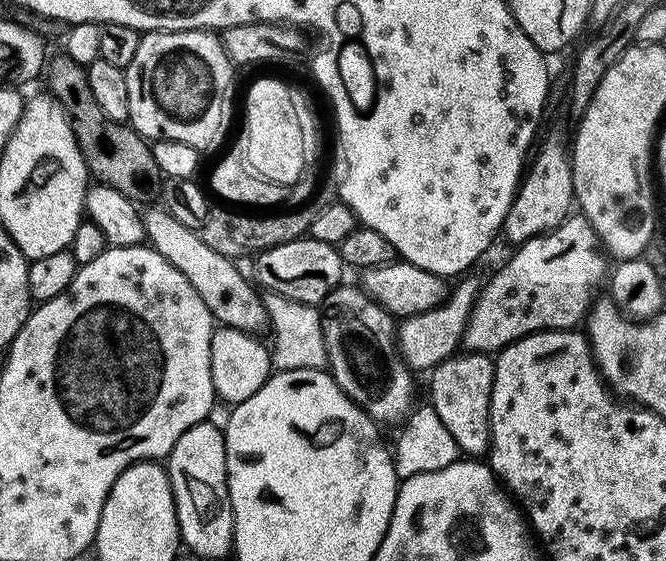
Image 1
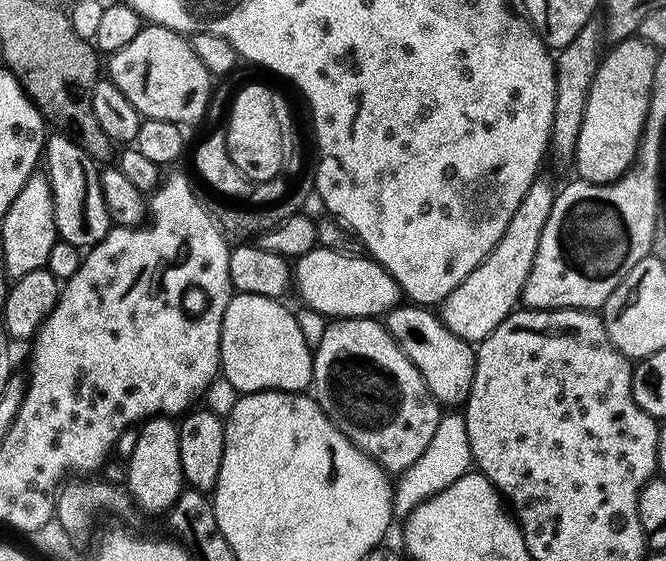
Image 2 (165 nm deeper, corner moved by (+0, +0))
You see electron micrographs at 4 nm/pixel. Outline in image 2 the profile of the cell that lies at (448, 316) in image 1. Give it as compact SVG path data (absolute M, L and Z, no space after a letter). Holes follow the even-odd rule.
M544 178L536 179L526 190L526 198L518 202L518 210L514 210L514 218L510 218L510 226L502 234L498 246L486 254L486 258L439 305L438 315L445 326L458 338L469 342L479 342L491 334L511 312L517 311L521 303L520 295L526 286L526 278L530 268L534 266L534 254L538 254L538 238L542 238L542 228L546 226L546 218L550 218L550 206L554 206L557 189Z

